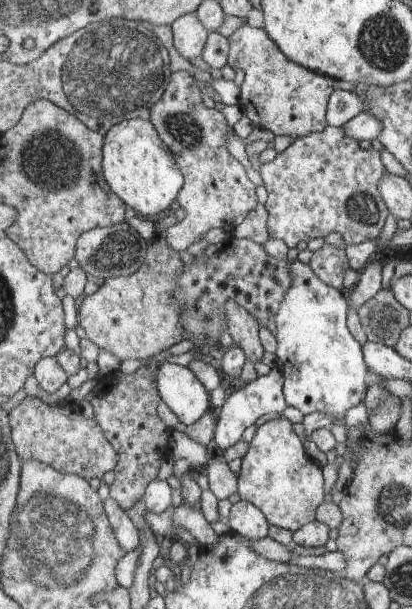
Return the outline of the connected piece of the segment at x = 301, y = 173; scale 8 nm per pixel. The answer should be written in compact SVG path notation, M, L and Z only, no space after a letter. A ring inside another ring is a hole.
M328 125L325 131L297 138L274 160L262 164L259 173L268 194L266 208L270 237L282 239L289 247L300 248L308 241L335 232L342 236L345 245L374 241L381 235L391 214L379 191L379 183L388 173L381 161L381 153L373 148L363 149L356 139L345 133L344 127Z

